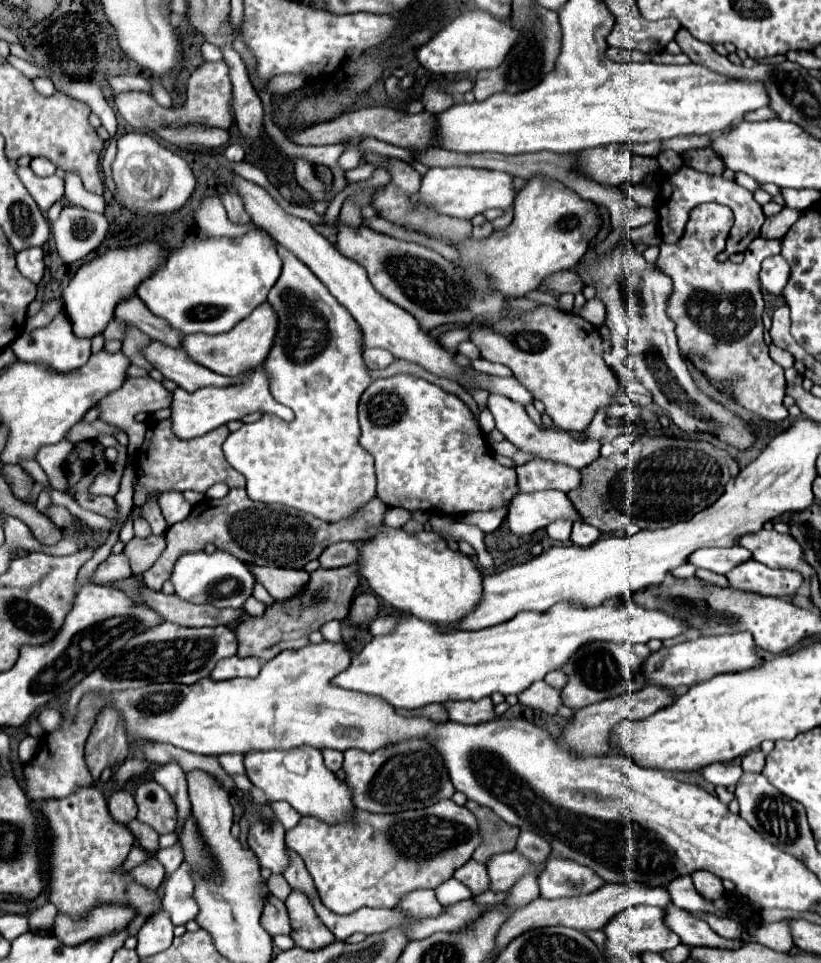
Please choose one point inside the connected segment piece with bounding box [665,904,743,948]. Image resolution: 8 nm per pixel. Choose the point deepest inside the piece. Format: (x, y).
(693, 931)

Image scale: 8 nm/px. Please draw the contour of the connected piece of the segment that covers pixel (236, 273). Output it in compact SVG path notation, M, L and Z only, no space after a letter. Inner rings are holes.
M261 228L249 230L239 238L201 238L191 236L179 248L175 248L167 260L137 288L137 296L159 318L167 320L171 328L181 334L219 334L231 330L239 320L249 316L259 304L267 300L267 292L281 274L281 258L277 254L277 242Z

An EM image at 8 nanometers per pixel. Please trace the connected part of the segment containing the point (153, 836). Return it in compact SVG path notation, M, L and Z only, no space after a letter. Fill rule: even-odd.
M133 820L133 822L129 824L129 828L131 828L131 832L133 832L135 840L139 842L139 846L141 846L145 852L149 852L149 854L157 854L157 850L159 850L157 832L155 832L151 826L141 824L141 822Z

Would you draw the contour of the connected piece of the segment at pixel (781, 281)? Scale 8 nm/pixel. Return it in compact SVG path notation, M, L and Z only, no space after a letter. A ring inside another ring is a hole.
M767 256L761 264L761 288L771 294L781 294L789 278L789 264L781 256Z

